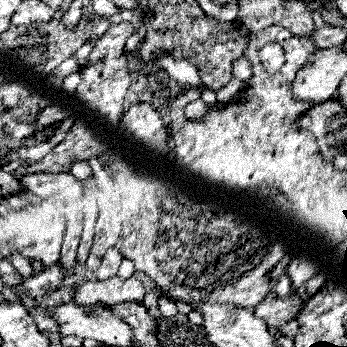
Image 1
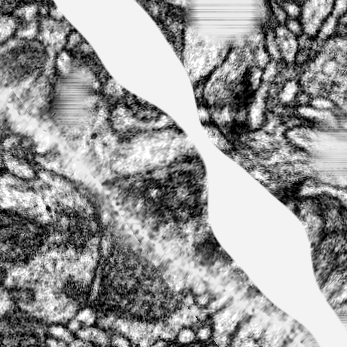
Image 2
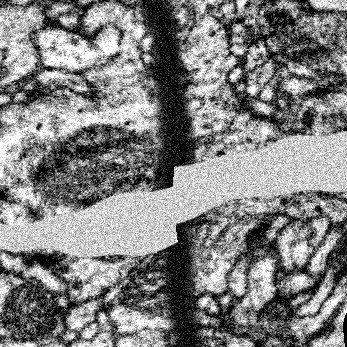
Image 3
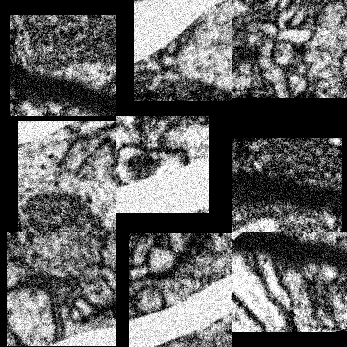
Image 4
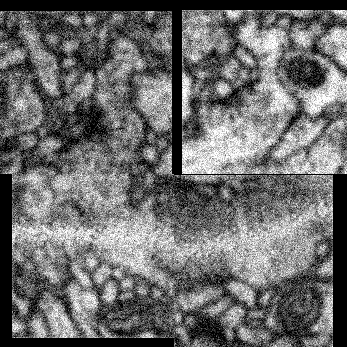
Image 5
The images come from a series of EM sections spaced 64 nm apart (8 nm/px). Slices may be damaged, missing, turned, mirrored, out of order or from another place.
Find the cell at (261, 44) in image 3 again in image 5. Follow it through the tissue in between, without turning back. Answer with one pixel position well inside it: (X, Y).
(68, 79)

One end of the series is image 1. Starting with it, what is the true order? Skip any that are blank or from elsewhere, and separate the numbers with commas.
1, 3, 4, 5, 2

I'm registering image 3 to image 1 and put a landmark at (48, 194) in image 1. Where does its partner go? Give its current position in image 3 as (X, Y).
(314, 232)

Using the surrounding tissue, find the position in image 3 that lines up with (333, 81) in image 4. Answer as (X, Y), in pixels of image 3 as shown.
(200, 89)

